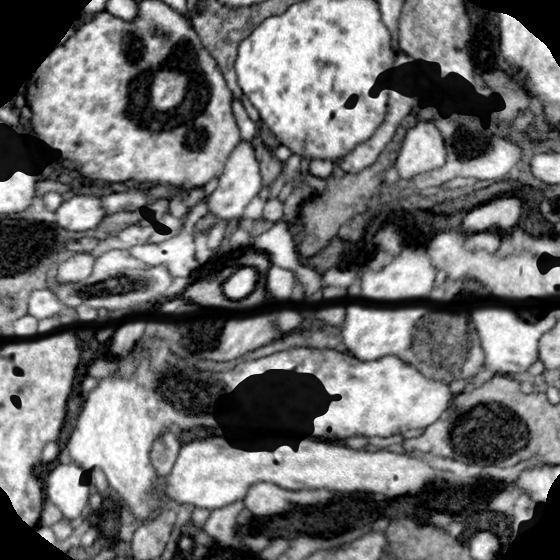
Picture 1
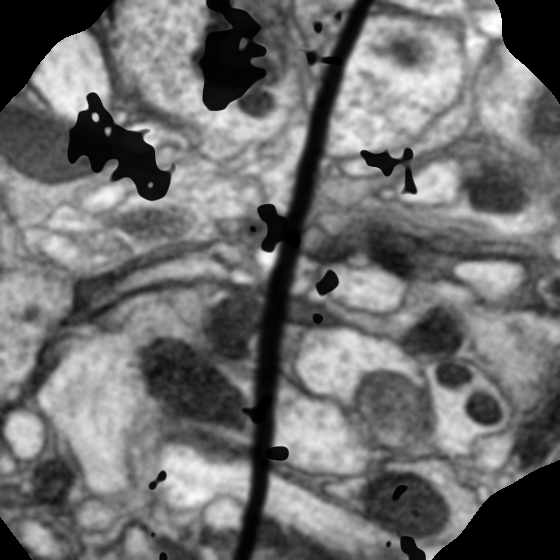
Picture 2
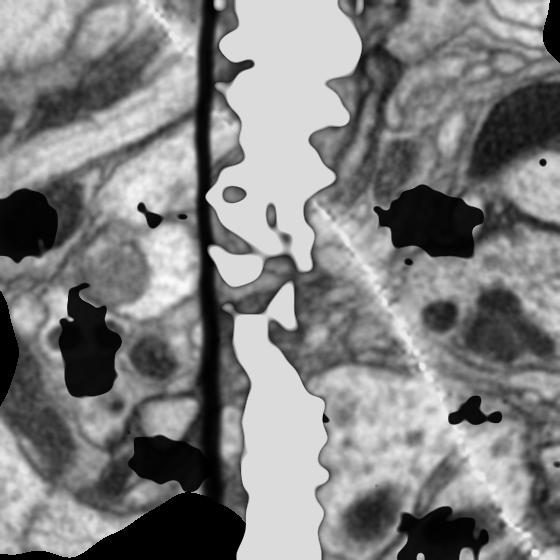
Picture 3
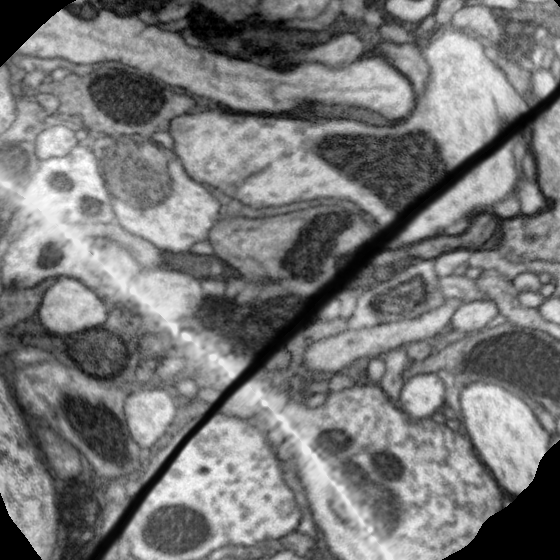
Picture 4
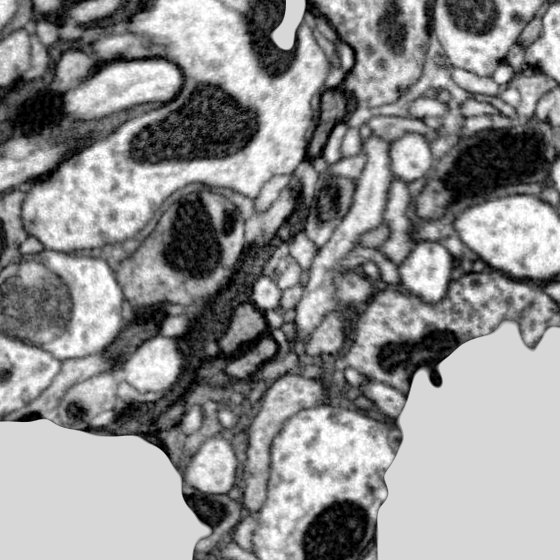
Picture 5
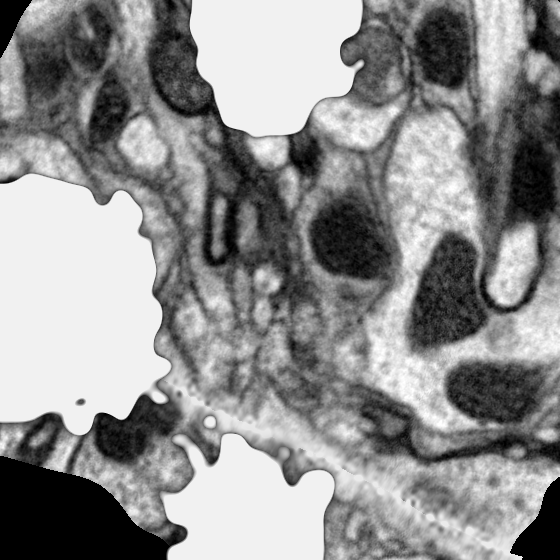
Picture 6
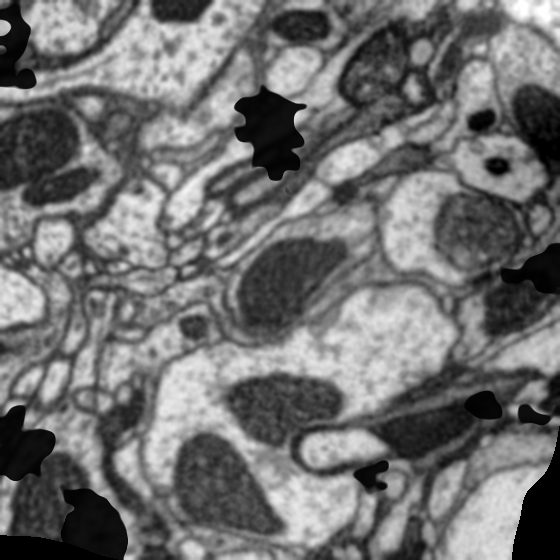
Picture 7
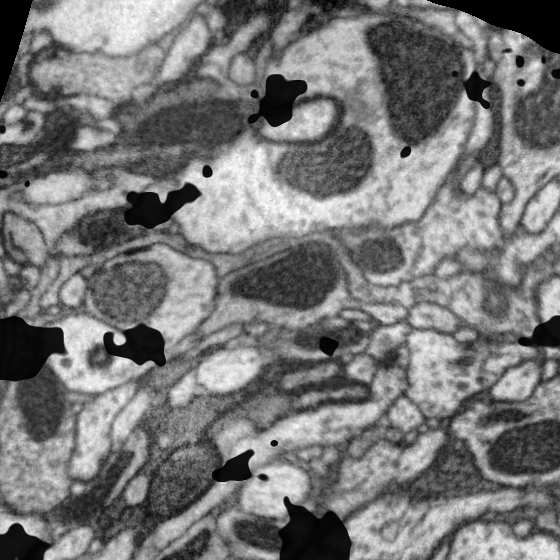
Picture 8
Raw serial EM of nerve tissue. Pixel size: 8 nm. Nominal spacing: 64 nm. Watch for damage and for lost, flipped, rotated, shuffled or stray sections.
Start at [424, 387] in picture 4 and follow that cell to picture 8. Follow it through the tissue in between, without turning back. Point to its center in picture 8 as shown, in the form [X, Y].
[519, 383]

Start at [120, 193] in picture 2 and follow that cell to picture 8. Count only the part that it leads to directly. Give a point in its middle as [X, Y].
[545, 204]

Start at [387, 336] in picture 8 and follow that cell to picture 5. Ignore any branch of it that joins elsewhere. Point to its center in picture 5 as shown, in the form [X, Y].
[292, 277]

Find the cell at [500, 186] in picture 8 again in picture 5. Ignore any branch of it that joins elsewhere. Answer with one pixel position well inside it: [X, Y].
[390, 128]

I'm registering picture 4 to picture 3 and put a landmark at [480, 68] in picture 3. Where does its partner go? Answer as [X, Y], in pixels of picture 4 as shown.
[533, 296]

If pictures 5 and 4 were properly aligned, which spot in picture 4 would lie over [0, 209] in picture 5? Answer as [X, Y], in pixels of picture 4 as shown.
[173, 98]

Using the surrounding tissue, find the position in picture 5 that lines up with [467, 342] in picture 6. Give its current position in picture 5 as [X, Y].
[233, 86]

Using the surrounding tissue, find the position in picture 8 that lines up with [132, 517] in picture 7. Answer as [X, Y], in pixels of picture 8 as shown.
[500, 71]

